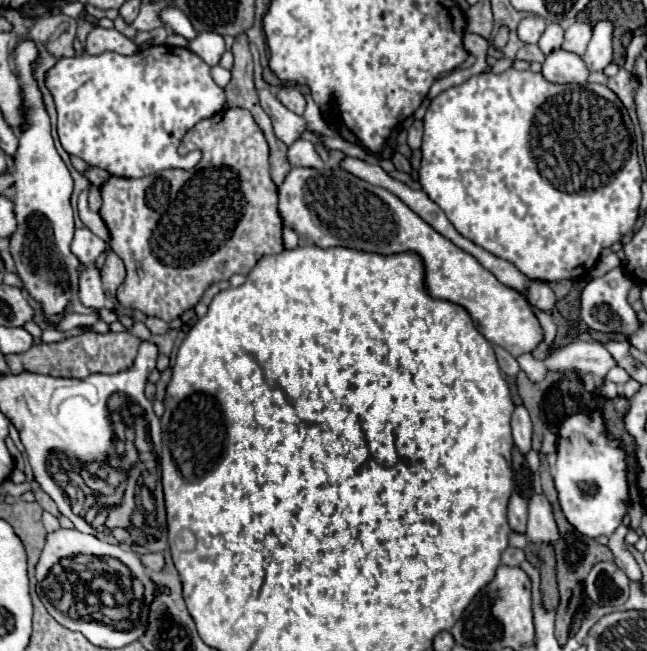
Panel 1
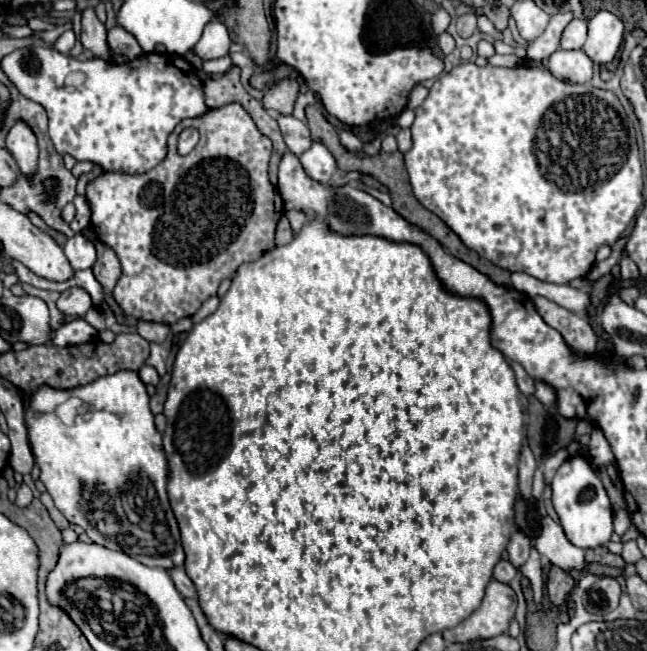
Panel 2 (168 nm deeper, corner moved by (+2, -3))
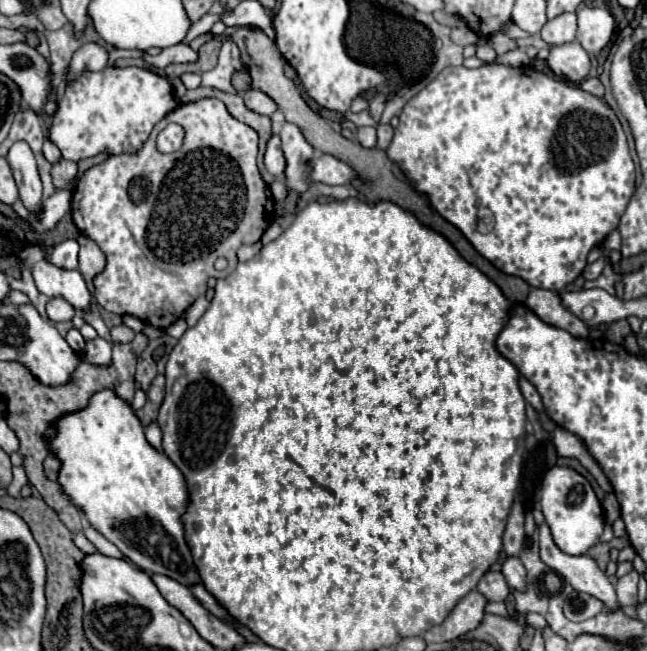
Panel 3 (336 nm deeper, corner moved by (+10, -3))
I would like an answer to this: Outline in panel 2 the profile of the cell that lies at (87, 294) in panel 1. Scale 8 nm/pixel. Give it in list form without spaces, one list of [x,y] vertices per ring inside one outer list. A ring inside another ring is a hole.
[[[71,287],[71,289],[67,289],[67,291],[61,293],[61,297],[57,301],[57,307],[65,315],[83,317],[93,307],[93,301],[91,301],[91,297],[89,297],[89,293],[85,289]]]

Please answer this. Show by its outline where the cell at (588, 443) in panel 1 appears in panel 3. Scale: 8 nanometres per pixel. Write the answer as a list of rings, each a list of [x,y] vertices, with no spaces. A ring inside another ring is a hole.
[[[553,467],[547,471],[541,487],[541,511],[545,523],[551,529],[555,545],[567,555],[587,553],[603,533],[603,509],[601,503],[589,485],[589,481],[569,467]]]

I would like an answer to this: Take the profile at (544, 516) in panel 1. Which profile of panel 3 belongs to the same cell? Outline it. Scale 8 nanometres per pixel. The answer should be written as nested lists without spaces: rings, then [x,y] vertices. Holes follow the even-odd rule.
[[[545,523],[539,527],[539,557],[549,569],[557,571],[559,577],[565,579],[575,591],[597,597],[599,601],[605,603],[607,611],[619,609],[615,587],[607,579],[607,575],[597,567],[597,563],[589,555],[573,557],[563,553],[553,543],[551,531]]]

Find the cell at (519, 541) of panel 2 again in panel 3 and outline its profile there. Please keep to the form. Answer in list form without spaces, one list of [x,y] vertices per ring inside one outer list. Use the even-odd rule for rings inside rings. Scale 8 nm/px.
[[[509,557],[503,563],[501,573],[505,575],[505,581],[509,583],[511,589],[515,589],[515,591],[525,591],[527,589],[527,571],[525,571],[519,557]]]

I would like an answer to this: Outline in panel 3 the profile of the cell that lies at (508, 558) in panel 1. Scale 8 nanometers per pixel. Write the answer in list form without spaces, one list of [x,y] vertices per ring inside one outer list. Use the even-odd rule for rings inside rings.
[[[487,571],[479,579],[477,591],[481,595],[485,595],[487,601],[505,601],[505,597],[509,595],[509,587],[507,587],[505,577],[501,573],[495,573],[495,571]]]

